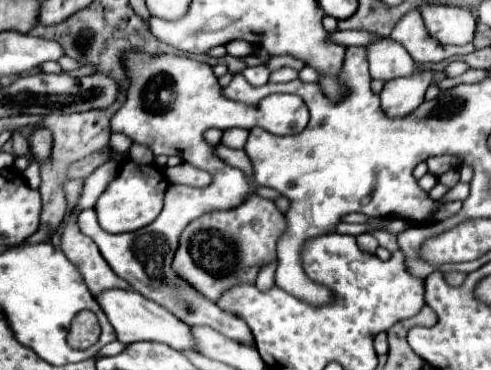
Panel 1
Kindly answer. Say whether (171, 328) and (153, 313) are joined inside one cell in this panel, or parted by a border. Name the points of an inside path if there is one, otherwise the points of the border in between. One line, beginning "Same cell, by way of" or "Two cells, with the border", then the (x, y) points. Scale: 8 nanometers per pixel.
Same cell, by way of (160, 325)

